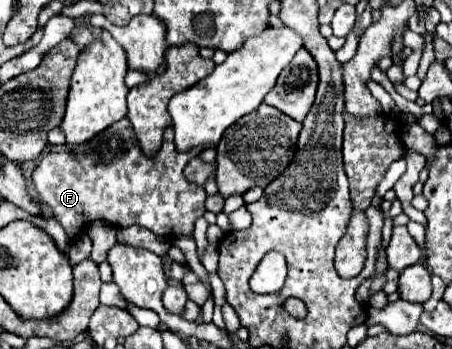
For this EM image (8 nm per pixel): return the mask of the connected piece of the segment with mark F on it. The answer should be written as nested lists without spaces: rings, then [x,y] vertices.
[[[127,118],[115,122],[109,126],[109,130],[103,130],[97,134],[95,140],[85,142],[83,146],[75,146],[75,150],[67,150],[65,144],[53,146],[51,152],[39,162],[39,166],[33,170],[33,186],[37,190],[37,202],[47,206],[53,214],[53,218],[65,228],[69,240],[75,240],[79,234],[85,232],[85,228],[91,222],[107,222],[115,228],[127,228],[127,226],[145,226],[155,234],[161,234],[165,238],[177,238],[177,236],[191,236],[193,224],[197,218],[205,212],[205,190],[187,182],[183,176],[183,166],[195,158],[203,148],[195,148],[191,152],[177,152],[173,144],[171,128],[165,130],[163,146],[155,156],[147,156],[133,132],[133,126]]]

